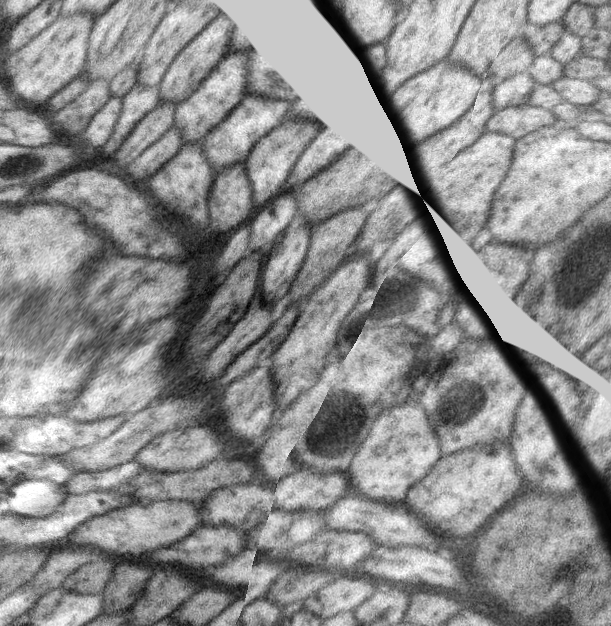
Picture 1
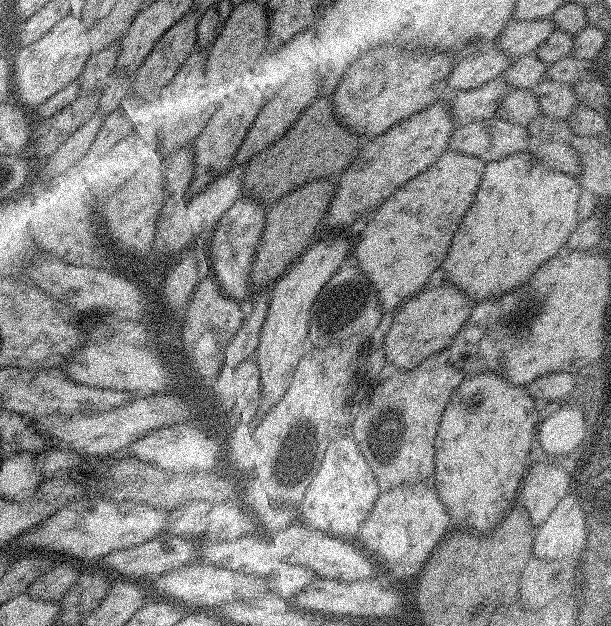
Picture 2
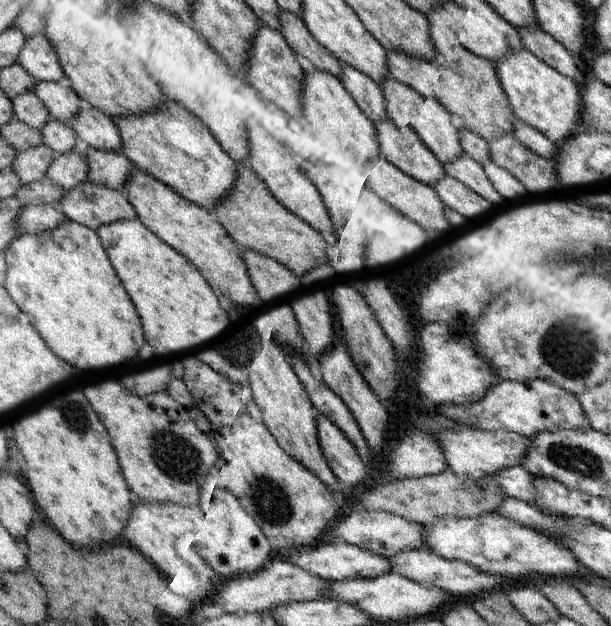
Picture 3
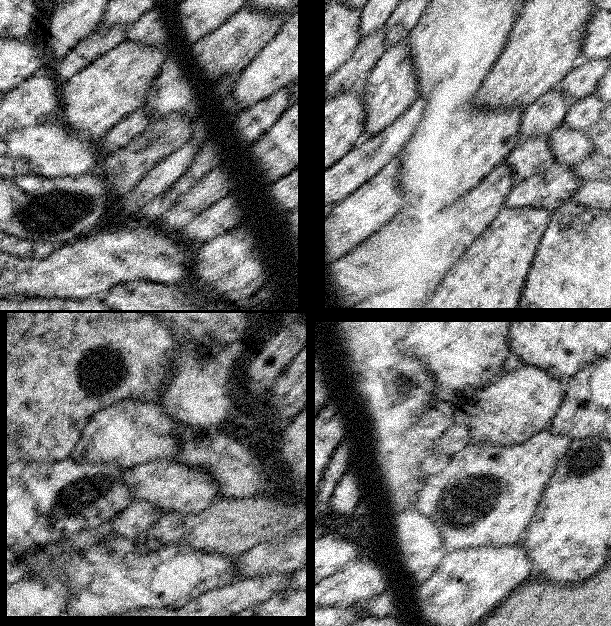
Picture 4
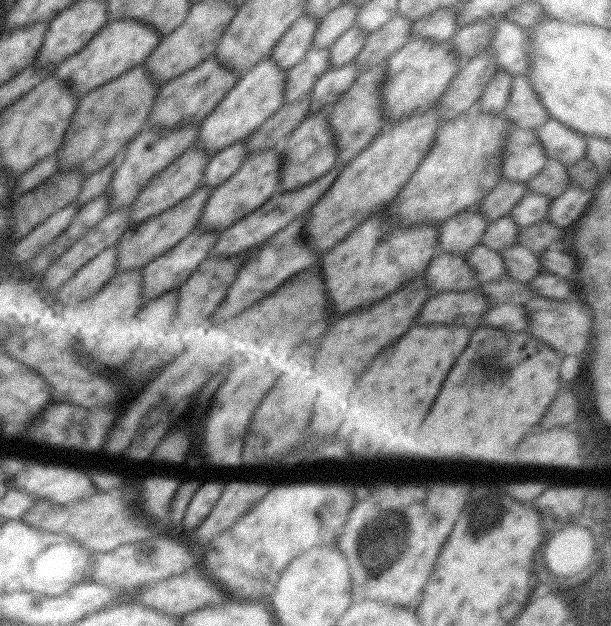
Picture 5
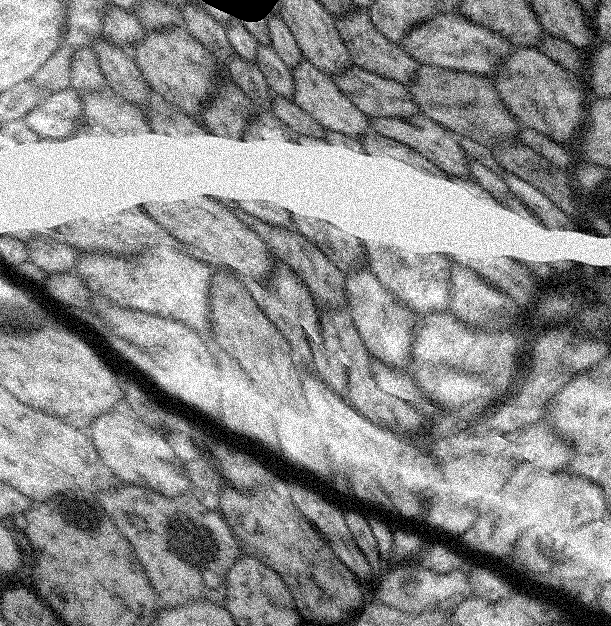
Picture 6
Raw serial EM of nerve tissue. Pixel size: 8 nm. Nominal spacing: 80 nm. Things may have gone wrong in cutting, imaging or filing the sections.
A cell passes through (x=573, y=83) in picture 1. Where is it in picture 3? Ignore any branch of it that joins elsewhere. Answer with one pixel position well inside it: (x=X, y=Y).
(x=30, y=166)

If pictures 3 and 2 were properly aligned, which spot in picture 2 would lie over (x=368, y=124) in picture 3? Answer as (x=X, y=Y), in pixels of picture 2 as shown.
(x=204, y=62)

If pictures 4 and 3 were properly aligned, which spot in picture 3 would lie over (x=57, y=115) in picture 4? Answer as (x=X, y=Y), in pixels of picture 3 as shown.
(x=593, y=121)

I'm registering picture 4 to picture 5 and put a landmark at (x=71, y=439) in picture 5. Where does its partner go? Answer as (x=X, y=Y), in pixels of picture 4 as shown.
(x=185, y=373)

